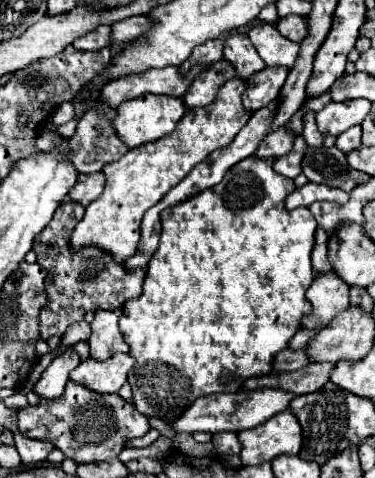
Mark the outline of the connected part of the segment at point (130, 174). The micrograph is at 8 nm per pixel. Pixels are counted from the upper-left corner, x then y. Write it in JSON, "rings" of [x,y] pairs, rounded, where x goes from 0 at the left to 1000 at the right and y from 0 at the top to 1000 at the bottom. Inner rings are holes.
{"rings":[[[643,161],[611,165],[579,195],[579,207],[552,224],[499,228],[488,249],[472,257],[467,274],[435,291],[344,312],[317,337],[280,345],[280,395],[275,404],[227,437],[221,458],[195,479],[184,517],[195,529],[221,517],[264,517],[291,529],[301,546],[328,550],[355,538],[376,500],[376,458],[397,433],[408,433],[440,404],[483,383],[499,362],[536,341],[573,312],[595,312],[621,295],[643,266],[664,253],[669,236],[648,228],[643,199],[653,190],[653,169]]]}

